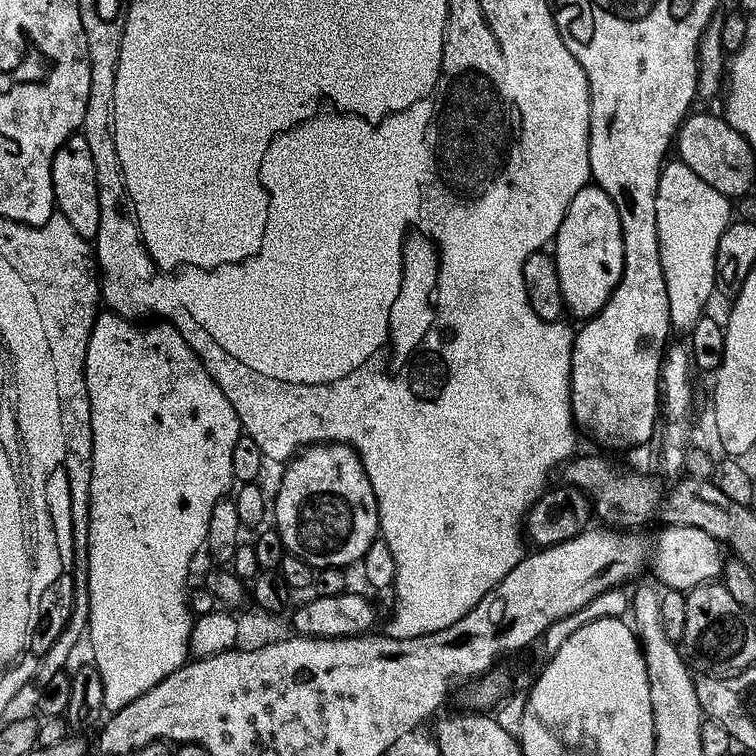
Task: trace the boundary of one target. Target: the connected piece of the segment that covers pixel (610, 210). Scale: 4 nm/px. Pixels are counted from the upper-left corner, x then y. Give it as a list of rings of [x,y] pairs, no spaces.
[[[589,186],[580,191],[578,198],[570,202],[554,241],[554,259],[564,307],[570,313],[587,322],[599,314],[610,302],[614,290],[620,285],[624,273],[624,235],[622,218],[618,218],[618,206],[610,202],[606,190]]]

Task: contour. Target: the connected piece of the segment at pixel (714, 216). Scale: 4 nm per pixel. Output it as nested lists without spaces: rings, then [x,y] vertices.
[[[681,162],[669,163],[660,174],[658,186],[658,234],[662,250],[662,270],[666,274],[666,290],[670,294],[670,318],[677,333],[691,333],[692,327],[709,311],[708,303],[716,296],[716,259],[718,242],[734,222],[733,201],[698,178],[693,170]]]

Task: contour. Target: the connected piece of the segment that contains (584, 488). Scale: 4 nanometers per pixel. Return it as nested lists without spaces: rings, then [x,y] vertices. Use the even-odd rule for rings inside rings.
[[[602,456],[575,457],[560,472],[563,483],[584,493],[592,505],[599,523],[615,526],[620,530],[640,530],[643,524],[652,520],[652,515],[660,508],[660,484],[652,476],[623,476],[615,466]]]

